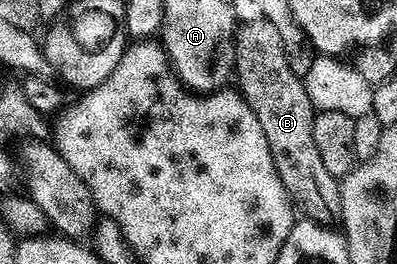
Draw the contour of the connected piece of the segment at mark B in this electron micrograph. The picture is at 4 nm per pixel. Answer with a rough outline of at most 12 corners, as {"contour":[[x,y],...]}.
{"contour":[[262,19],[234,31],[238,92],[306,220],[343,220],[302,76]]}

